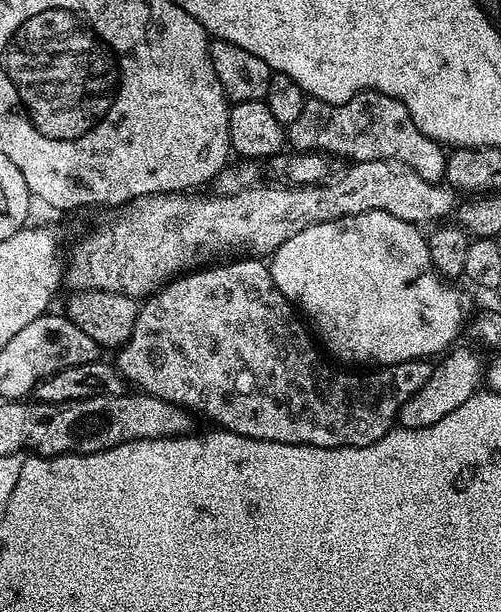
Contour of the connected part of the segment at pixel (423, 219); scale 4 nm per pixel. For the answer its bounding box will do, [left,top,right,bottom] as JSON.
[63,159,459,301]

